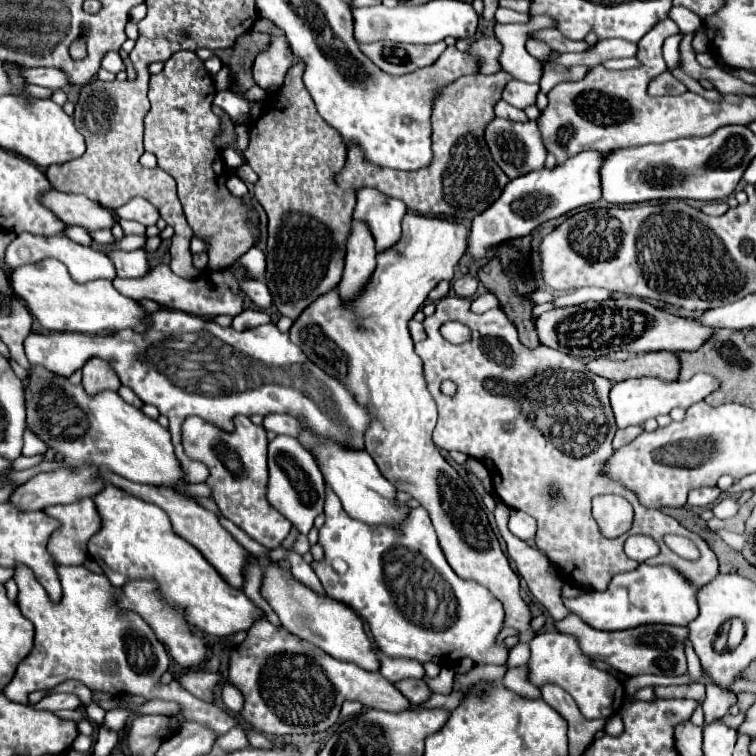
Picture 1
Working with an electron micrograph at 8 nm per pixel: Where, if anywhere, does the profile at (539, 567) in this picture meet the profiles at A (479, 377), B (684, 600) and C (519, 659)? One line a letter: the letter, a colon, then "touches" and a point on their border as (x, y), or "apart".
A: touches (543, 553)
B: touches (565, 606)
C: apart

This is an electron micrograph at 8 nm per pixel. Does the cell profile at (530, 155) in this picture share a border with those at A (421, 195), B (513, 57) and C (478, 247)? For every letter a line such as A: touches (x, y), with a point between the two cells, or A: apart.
A: touches (490, 152)
B: apart
C: touches (527, 172)

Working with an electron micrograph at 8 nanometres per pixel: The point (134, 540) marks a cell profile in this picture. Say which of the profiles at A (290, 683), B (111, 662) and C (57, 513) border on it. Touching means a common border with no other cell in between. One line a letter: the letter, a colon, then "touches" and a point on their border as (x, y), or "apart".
A: touches (256, 622)
B: touches (110, 582)
C: touches (98, 528)

